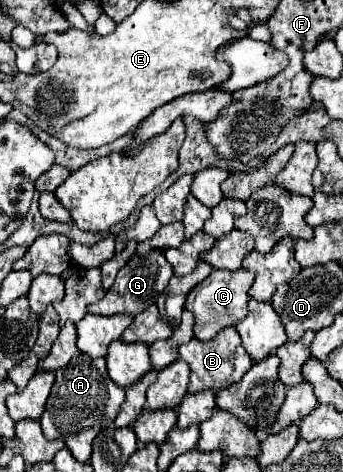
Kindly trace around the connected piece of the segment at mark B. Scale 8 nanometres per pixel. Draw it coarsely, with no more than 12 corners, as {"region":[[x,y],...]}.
{"region":[[225,327],[209,341],[179,347],[189,393],[225,389],[241,337]]}

